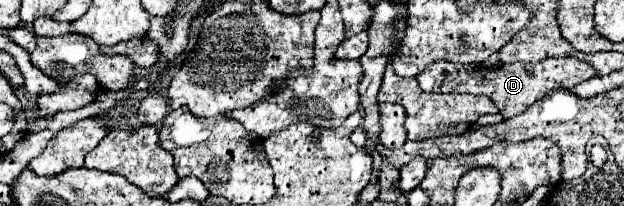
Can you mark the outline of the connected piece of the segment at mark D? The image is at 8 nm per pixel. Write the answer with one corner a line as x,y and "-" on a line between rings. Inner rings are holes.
560,57
560,59
546,59
540,63
510,63
500,65
496,69
486,69
482,65
458,65
450,61
436,61
428,65
416,79
424,91
436,93
474,93
490,97
500,113
508,119
522,111
526,111
538,97
544,97
552,89
572,89
574,85
594,77
594,69
580,59

